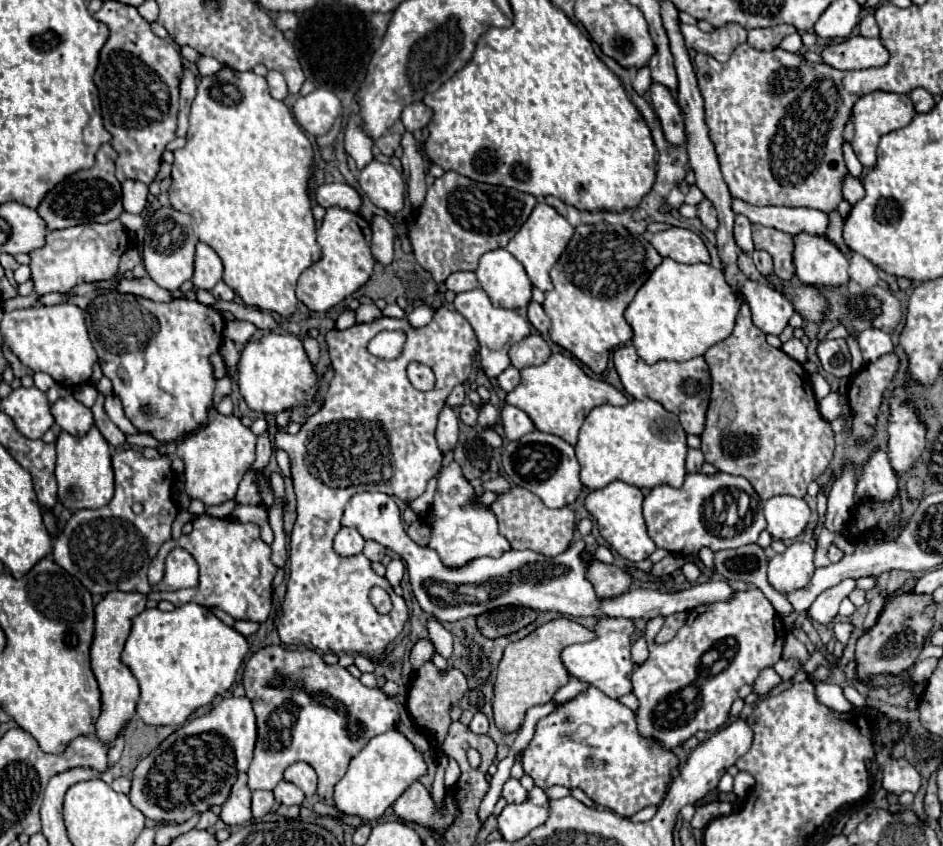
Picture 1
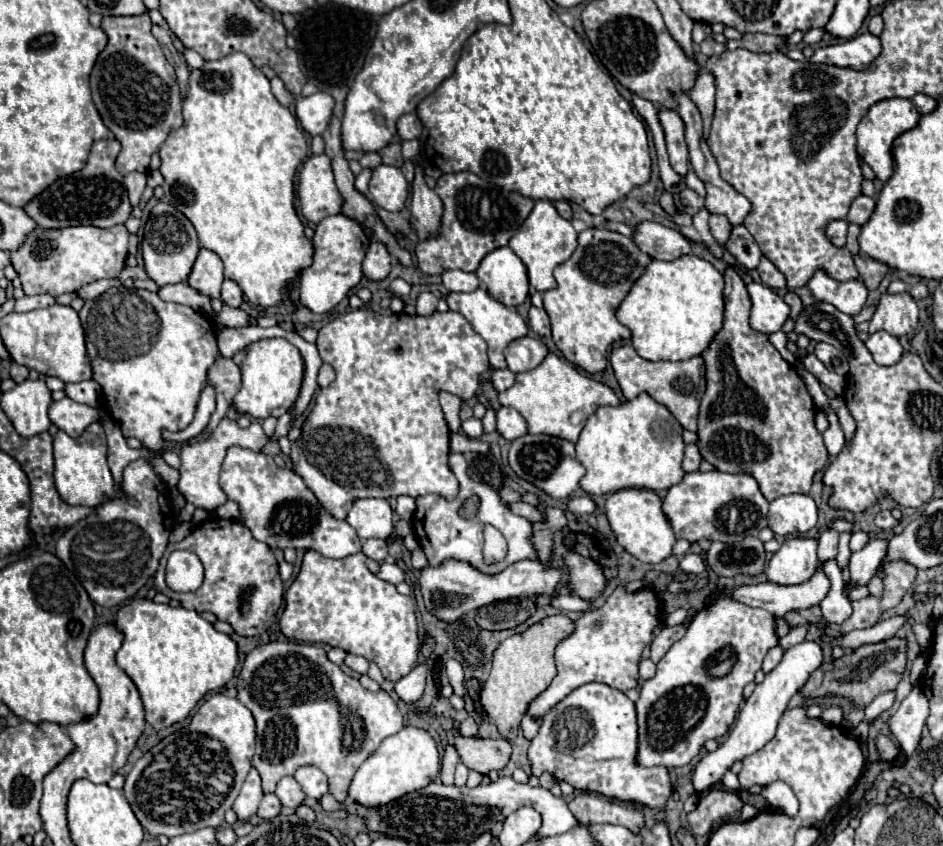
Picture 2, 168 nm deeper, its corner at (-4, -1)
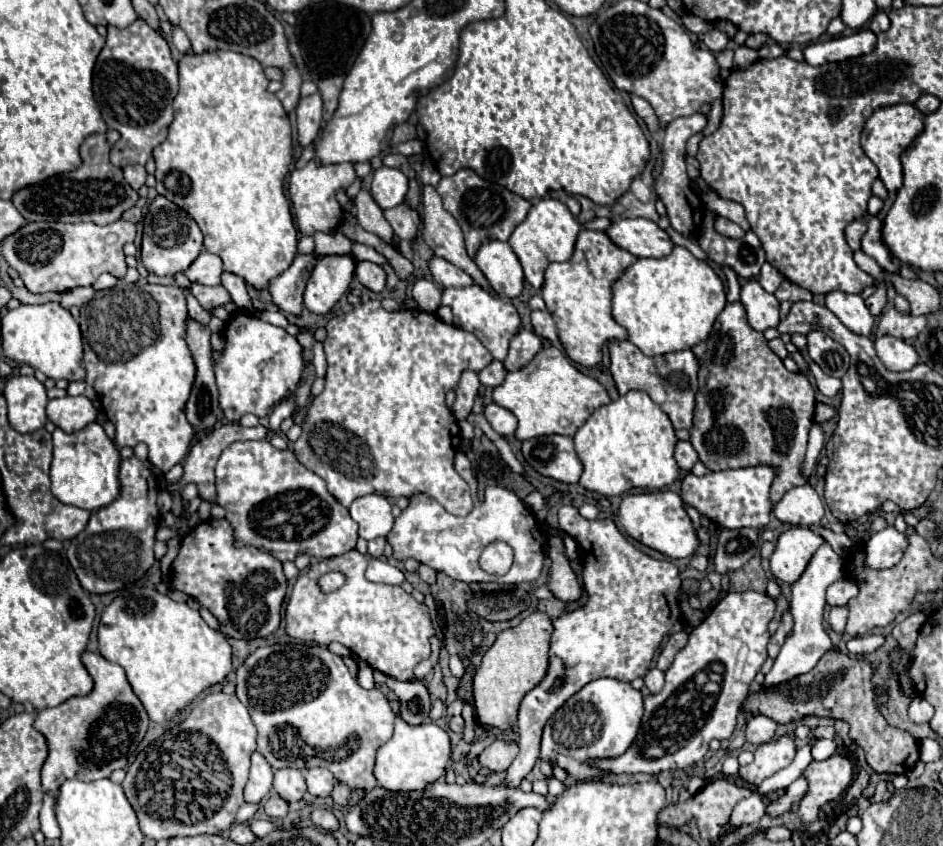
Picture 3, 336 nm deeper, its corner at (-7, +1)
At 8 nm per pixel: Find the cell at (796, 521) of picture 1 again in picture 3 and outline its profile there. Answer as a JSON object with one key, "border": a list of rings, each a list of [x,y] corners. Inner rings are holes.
{"border":[[[807,484],[789,490],[773,508],[775,518],[791,526],[811,526],[823,518],[823,504],[817,492]]]}

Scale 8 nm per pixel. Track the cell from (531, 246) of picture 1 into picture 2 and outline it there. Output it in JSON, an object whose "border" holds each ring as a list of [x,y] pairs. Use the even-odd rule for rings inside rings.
{"border":[[[538,200],[534,204],[534,210],[530,212],[530,216],[520,226],[520,230],[510,238],[508,246],[524,262],[524,266],[528,270],[530,286],[538,292],[546,292],[556,286],[552,270],[558,264],[562,264],[564,260],[568,260],[572,256],[572,252],[576,250],[576,230],[572,228],[570,220],[564,220],[556,212],[556,208],[550,200]]]}

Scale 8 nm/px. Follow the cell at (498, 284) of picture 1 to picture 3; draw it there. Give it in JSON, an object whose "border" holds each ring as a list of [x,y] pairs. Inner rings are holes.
{"border":[[[491,240],[483,244],[475,256],[475,264],[499,296],[517,298],[523,292],[523,268],[509,242]]]}

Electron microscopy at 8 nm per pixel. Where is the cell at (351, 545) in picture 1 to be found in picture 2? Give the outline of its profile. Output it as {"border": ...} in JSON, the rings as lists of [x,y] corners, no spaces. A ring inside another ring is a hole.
{"border":[[[232,446],[222,460],[220,488],[228,500],[238,504],[238,520],[252,532],[252,536],[270,548],[316,550],[328,558],[346,558],[362,550],[356,530],[346,522],[330,516],[316,500],[314,492],[290,468],[274,464],[272,456],[248,448]]]}

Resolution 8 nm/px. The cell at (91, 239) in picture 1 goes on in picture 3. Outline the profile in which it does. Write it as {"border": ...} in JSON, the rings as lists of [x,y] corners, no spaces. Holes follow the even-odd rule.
{"border":[[[117,220],[107,226],[93,222],[63,224],[63,222],[29,222],[1,242],[3,258],[15,268],[33,294],[67,292],[77,286],[93,284],[103,272],[123,278],[127,272],[123,246],[135,238],[135,224]]]}

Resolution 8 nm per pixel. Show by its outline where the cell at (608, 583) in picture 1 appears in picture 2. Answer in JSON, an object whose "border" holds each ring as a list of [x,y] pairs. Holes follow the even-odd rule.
{"border":[[[568,550],[564,554],[564,564],[568,566],[568,580],[564,586],[572,596],[592,600],[604,592],[606,578],[602,574],[602,568],[594,560]]]}

